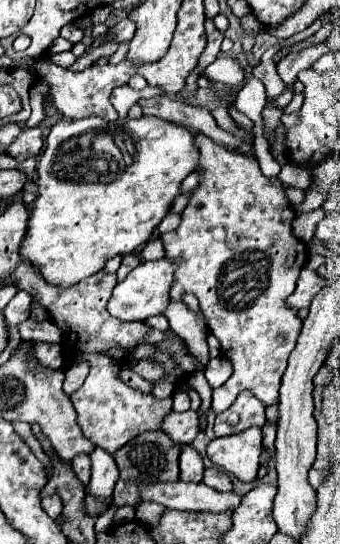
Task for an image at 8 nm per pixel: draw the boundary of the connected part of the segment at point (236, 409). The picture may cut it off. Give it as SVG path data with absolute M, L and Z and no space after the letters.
M241 392L239 398L227 412L221 412L215 420L215 436L231 436L239 434L251 426L263 428L265 424L265 408L251 396L251 392Z

